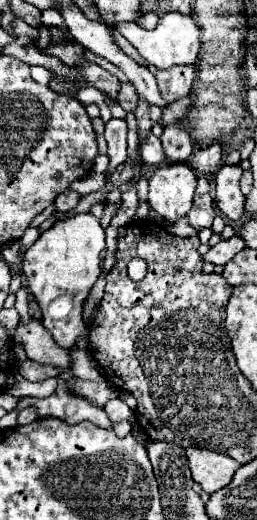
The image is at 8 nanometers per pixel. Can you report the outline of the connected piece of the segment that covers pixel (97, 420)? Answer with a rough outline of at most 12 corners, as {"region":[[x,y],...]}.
{"region":[[66,381],[44,399],[24,397],[20,409],[34,407],[40,419],[68,425],[92,421],[104,429],[104,409],[74,395]]}

